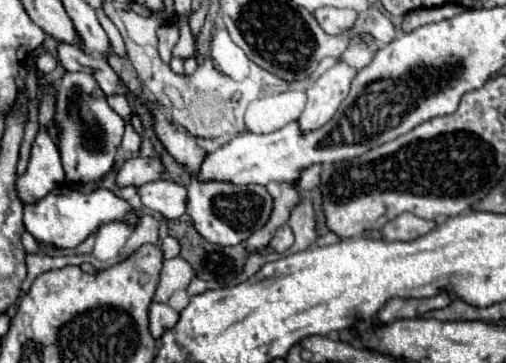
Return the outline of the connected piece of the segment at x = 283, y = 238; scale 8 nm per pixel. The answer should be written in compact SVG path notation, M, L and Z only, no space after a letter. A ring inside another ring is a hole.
M281 225L277 231L275 231L275 237L271 239L271 249L275 251L275 249L281 249L281 253L283 253L283 249L289 249L291 247L291 243L293 243L293 233L291 233L291 229L289 229L289 225Z

